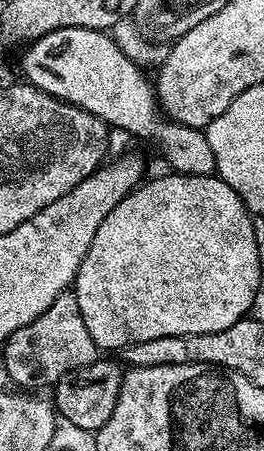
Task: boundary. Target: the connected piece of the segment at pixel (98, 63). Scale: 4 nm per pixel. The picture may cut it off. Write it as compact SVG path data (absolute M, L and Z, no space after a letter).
M61 28L39 37L22 56L25 83L74 104L100 118L111 129L119 128L151 144L175 173L184 176L213 176L216 154L208 146L201 128L177 124L158 107L155 85L122 53L122 48L105 31L96 28Z

